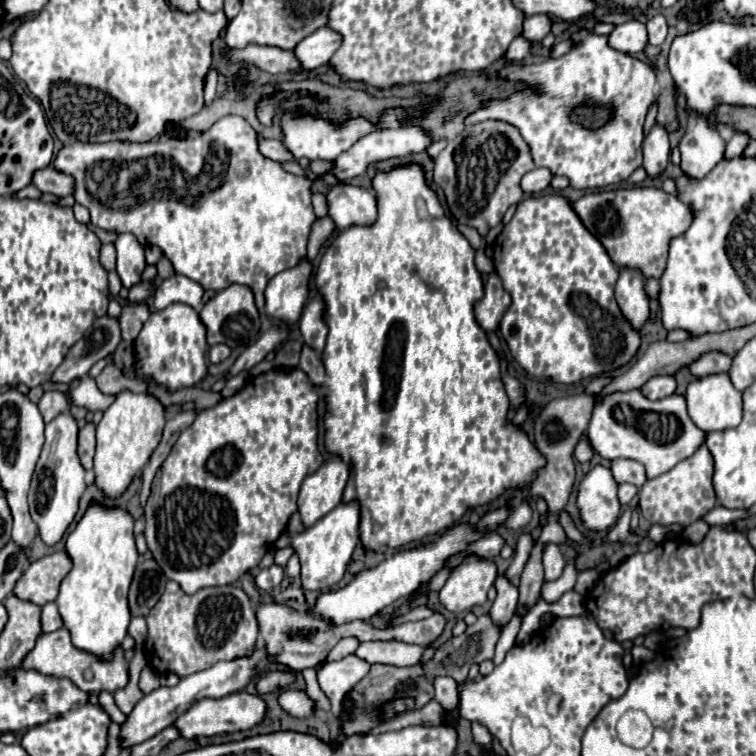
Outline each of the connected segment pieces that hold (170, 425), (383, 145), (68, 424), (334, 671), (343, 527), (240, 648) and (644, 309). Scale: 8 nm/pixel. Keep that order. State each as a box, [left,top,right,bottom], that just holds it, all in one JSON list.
[[140,410,196,507],[330,127,432,183],[28,413,86,545],[318,655,370,719],[276,501,360,591],[144,581,260,677],[616,267,650,329]]

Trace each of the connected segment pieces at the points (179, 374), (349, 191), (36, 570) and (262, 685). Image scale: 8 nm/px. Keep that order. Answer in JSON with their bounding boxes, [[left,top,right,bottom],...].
[[134,303,206,391],[328,185,376,231],[12,551,72,605],[256,671,292,695]]

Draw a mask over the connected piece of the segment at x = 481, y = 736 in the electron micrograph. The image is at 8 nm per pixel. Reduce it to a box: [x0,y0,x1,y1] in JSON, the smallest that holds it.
[471,722,492,747]

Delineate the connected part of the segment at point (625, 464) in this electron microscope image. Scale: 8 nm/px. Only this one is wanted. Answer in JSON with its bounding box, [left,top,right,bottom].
[610,459,646,487]

